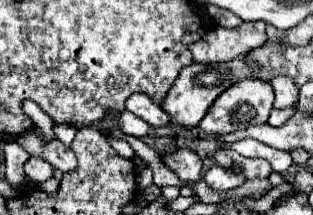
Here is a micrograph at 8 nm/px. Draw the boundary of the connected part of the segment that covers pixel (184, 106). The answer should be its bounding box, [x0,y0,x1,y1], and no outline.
[163,55,255,127]

